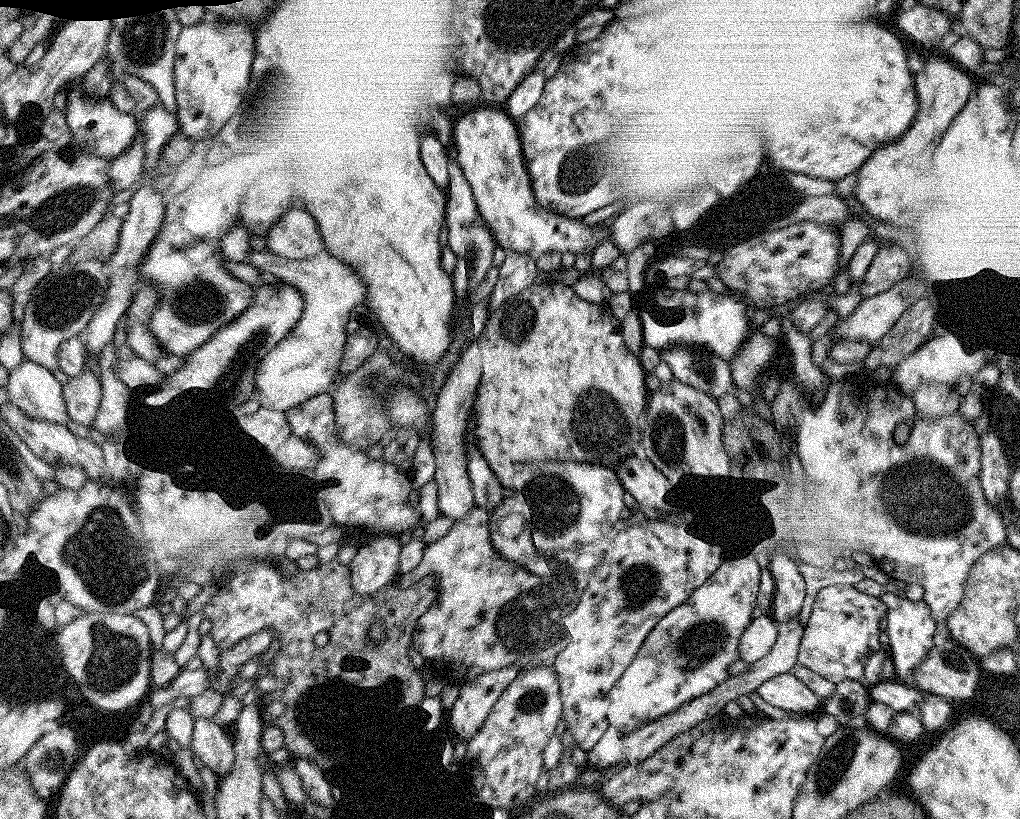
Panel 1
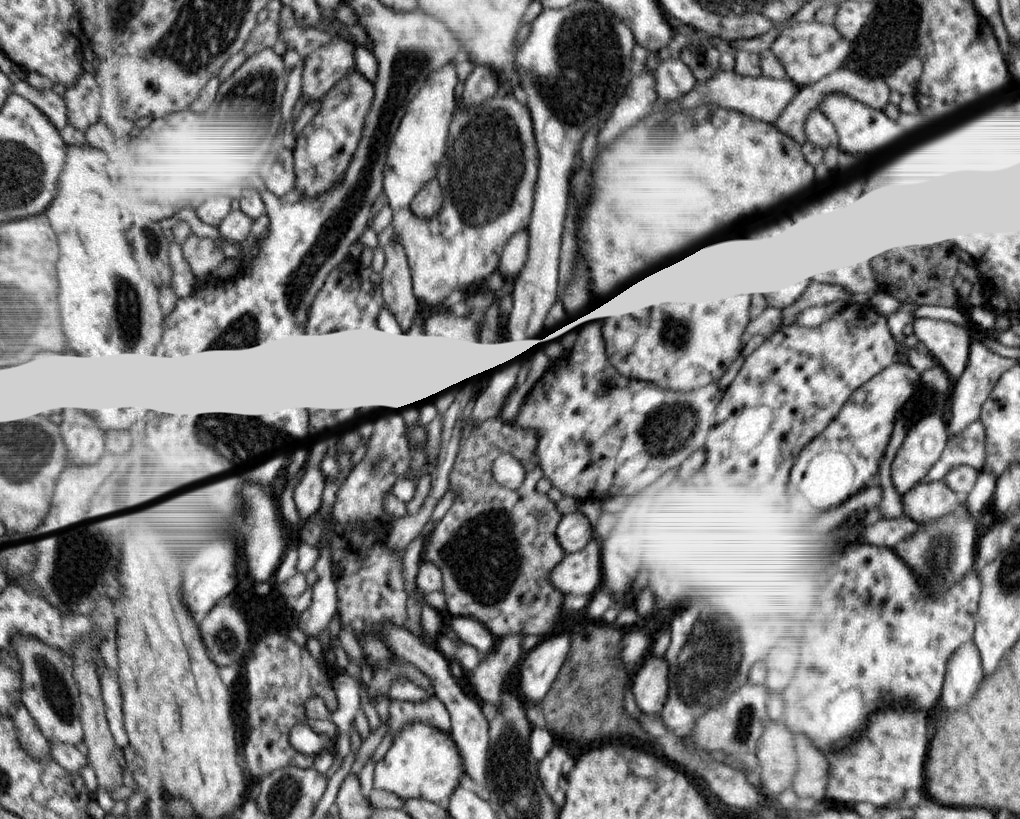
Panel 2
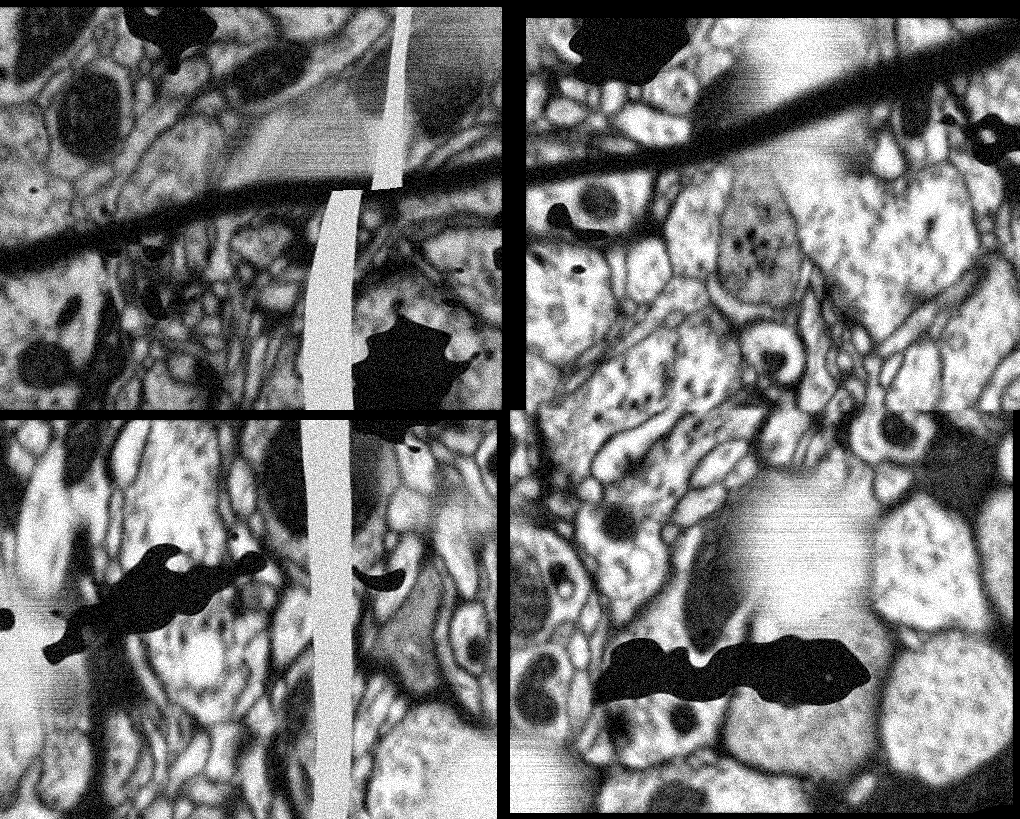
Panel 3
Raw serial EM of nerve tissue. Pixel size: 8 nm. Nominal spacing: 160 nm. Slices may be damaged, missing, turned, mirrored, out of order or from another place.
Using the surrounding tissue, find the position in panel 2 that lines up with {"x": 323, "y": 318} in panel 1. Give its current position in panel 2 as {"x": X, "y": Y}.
{"x": 431, "y": 87}

